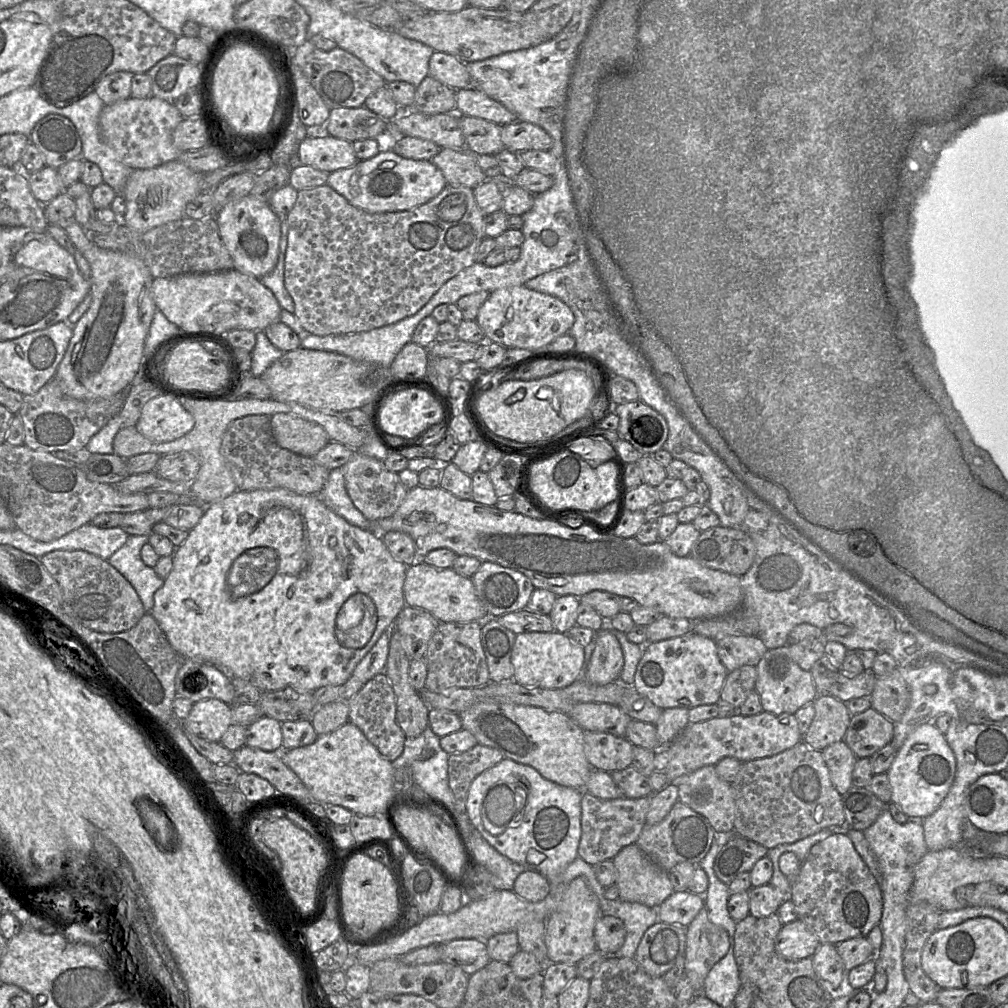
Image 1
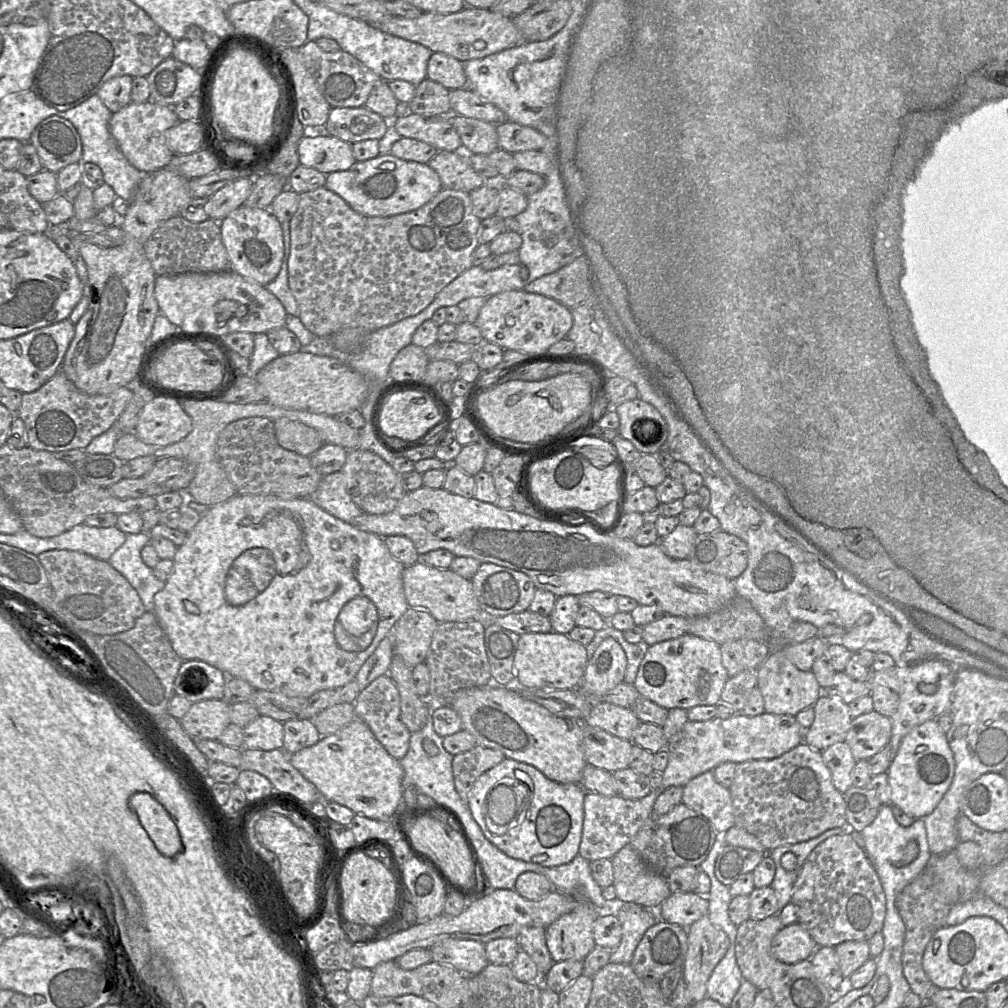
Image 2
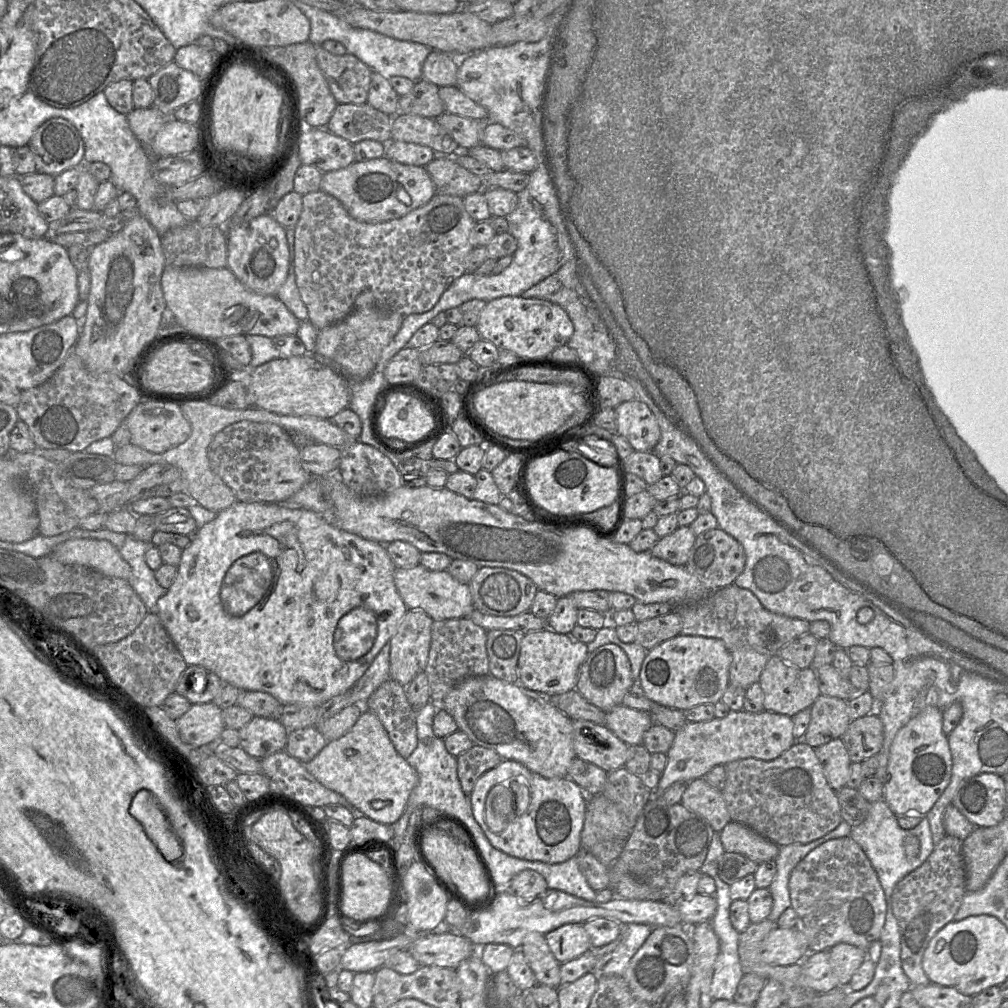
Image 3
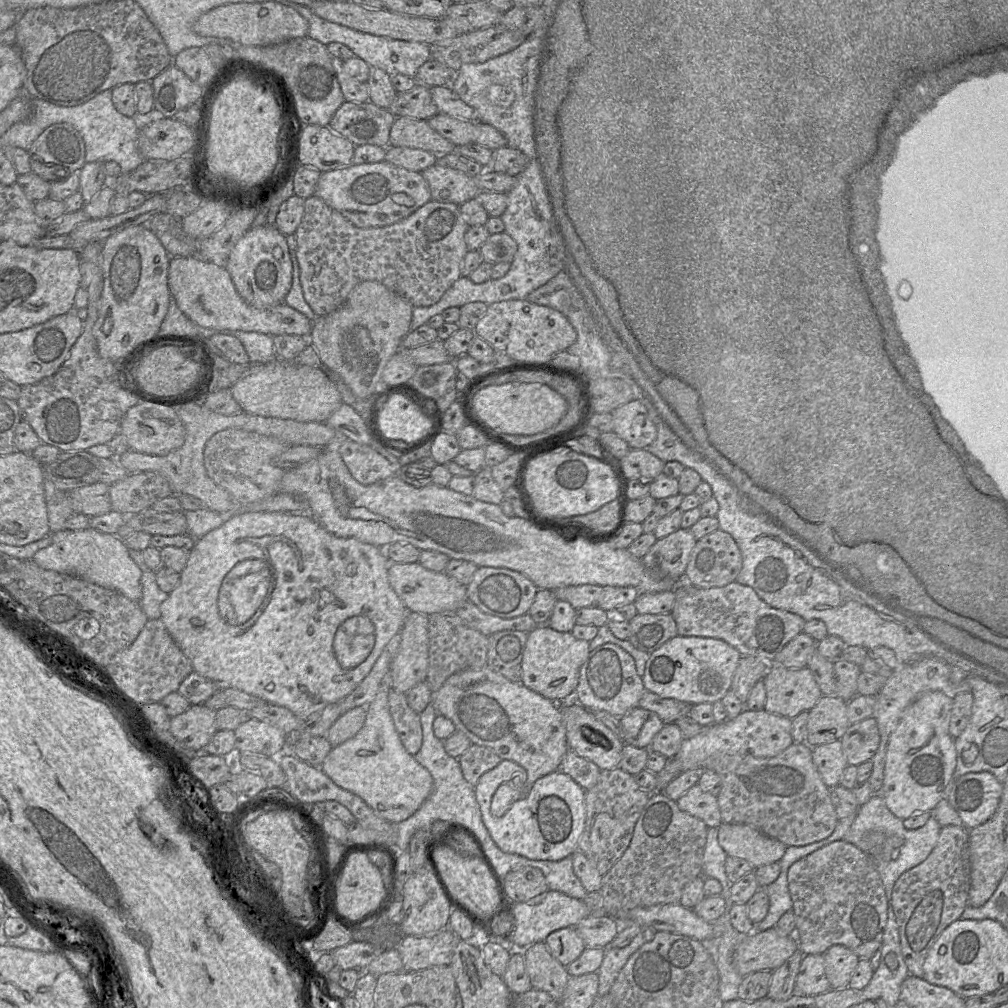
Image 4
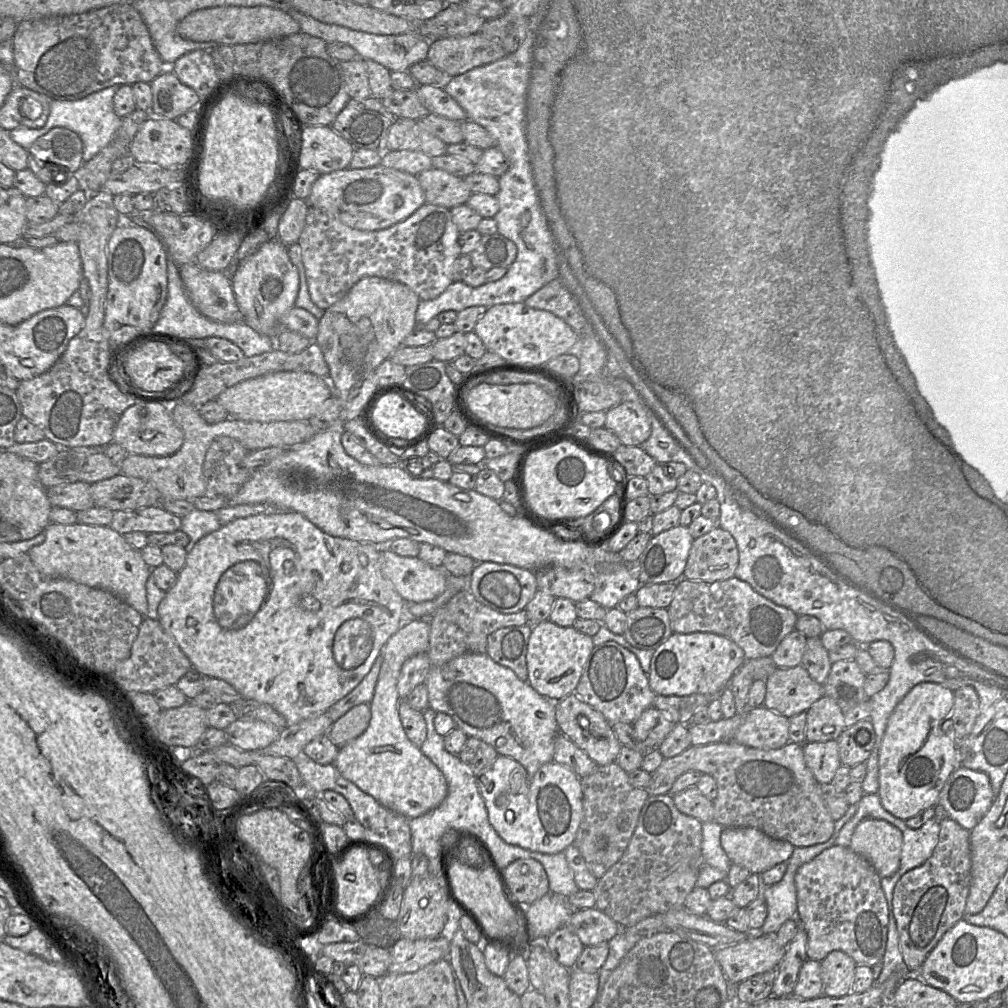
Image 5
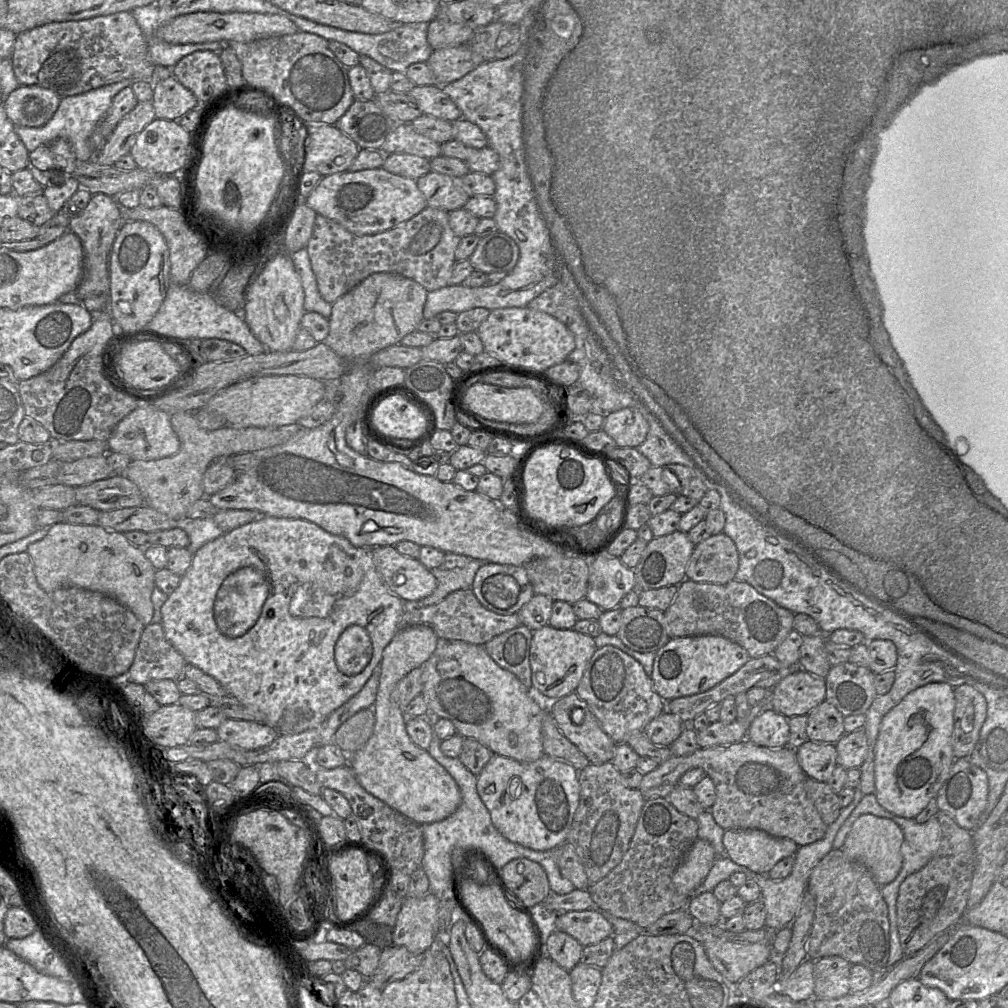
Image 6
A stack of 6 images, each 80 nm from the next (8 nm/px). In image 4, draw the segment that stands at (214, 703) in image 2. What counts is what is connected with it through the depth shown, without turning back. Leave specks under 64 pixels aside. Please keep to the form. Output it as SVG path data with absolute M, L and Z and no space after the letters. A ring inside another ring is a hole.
M204 704L190 705L185 712L170 719L170 731L183 747L202 752L204 746L209 743L218 730L216 726L216 712Z

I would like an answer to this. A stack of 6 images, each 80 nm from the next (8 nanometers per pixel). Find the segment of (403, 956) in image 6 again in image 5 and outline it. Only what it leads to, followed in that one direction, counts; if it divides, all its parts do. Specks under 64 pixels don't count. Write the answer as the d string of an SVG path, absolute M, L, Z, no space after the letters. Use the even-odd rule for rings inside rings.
M446 936L419 940L401 937L390 951L391 965L387 973L412 973L433 961L448 959L449 940Z

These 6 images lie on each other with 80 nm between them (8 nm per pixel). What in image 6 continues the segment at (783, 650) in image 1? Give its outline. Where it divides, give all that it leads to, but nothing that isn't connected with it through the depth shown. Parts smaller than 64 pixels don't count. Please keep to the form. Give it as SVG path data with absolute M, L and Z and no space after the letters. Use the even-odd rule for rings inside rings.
M799 668L771 690L773 710L786 718L808 715L826 699L825 678Z

